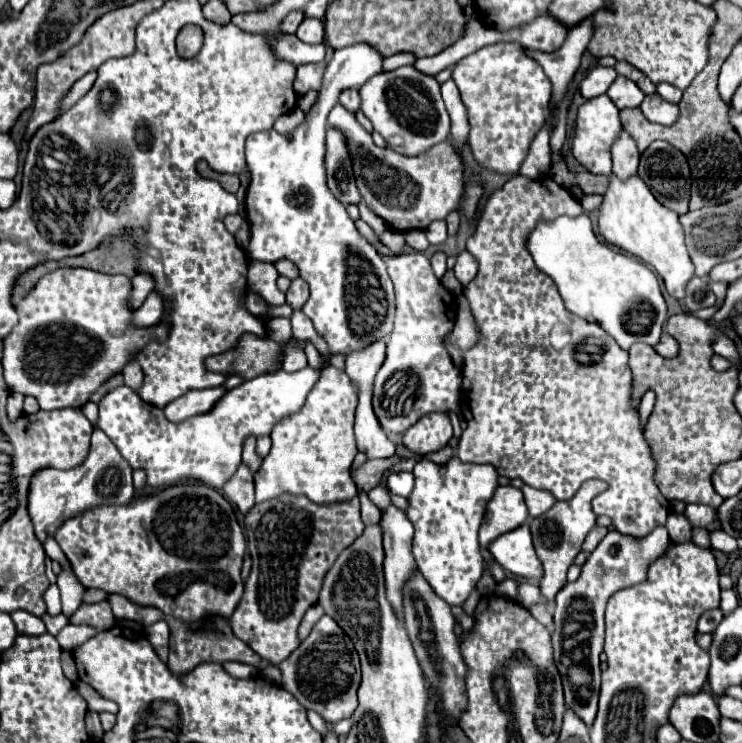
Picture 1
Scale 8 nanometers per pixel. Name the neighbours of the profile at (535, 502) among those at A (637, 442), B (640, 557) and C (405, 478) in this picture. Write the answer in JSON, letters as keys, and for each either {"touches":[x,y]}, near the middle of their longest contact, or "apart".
{"A":{"touches":[542,489]},"B":"apart","C":"apart"}

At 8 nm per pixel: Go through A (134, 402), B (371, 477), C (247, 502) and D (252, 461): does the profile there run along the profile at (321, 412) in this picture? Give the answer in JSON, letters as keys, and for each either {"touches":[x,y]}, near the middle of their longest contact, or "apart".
{"A":{"touches":[303,404]},"B":{"touches":[353,481]},"C":{"touches":[254,487]},"D":{"touches":[259,466]}}

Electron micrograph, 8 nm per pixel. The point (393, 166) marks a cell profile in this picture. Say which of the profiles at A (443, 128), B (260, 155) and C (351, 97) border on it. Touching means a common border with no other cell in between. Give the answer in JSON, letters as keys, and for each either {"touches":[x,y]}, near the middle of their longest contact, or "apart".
{"A":{"touches":[415,155]},"B":{"touches":[328,114]},"C":{"touches":[345,108]}}

